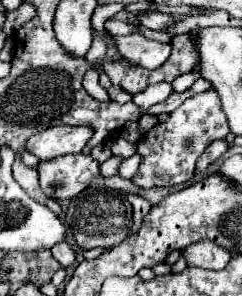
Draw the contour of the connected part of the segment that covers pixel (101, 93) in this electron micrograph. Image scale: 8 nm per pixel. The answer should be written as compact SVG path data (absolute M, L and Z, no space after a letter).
M88 70L88 72L84 74L82 86L84 86L84 90L86 90L92 98L96 98L96 100L102 100L102 102L110 100L106 88L102 88L100 82L98 82L98 72L96 72L96 70Z

